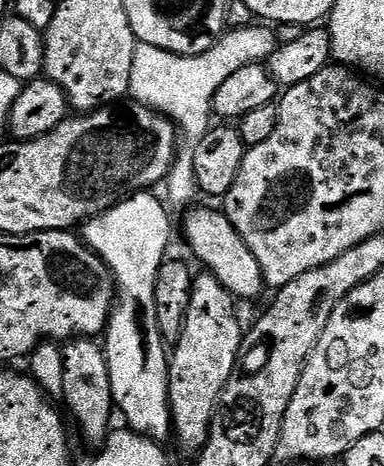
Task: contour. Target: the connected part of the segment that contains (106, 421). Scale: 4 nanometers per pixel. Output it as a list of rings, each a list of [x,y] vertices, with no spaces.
[[[74,338],[63,343],[62,349],[64,351],[64,359],[62,360],[62,368],[66,373],[62,375],[62,384],[64,385],[64,397],[62,399],[63,405],[68,405],[67,413],[70,415],[72,413],[72,418],[76,421],[76,426],[80,429],[80,434],[85,438],[86,441],[89,442],[93,448],[99,448],[103,446],[104,442],[109,436],[110,431],[113,429],[114,423],[112,423],[112,414],[114,415],[114,403],[112,401],[112,389],[110,388],[110,368],[108,367],[108,361],[106,360],[106,356],[104,355],[103,345],[96,338]]]

